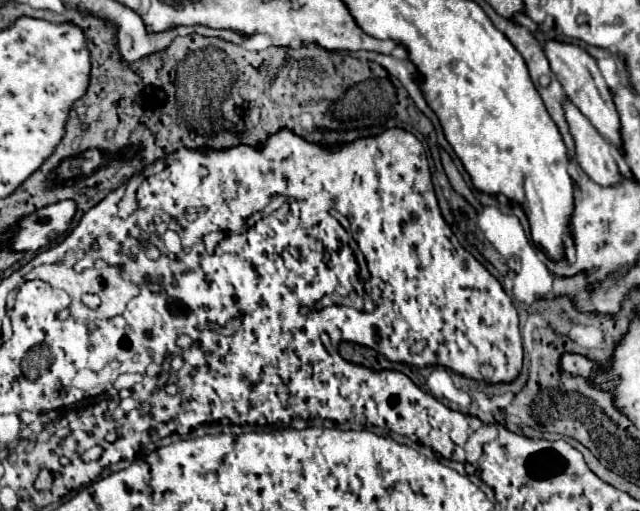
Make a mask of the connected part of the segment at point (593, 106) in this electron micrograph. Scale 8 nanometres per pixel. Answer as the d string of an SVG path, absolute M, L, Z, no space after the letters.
M545 39L545 45L543 45L543 51L545 51L545 57L551 65L551 71L555 73L557 81L561 83L565 95L579 107L579 111L589 117L589 121L597 127L597 131L615 147L621 149L621 135L619 135L619 115L615 111L615 105L613 105L613 97L611 97L611 91L595 63L595 59L583 51L581 47L573 45L573 43L563 43L563 41L557 41L557 39Z

